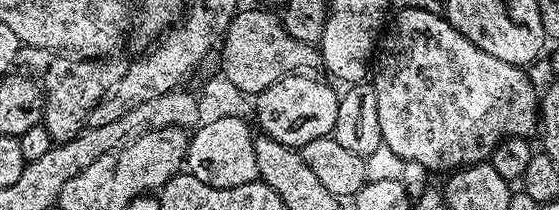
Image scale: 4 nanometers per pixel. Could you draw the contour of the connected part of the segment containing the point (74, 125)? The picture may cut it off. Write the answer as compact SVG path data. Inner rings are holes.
M24 45L19 47L16 66L24 69L30 76L39 77L45 96L43 126L47 133L51 133L54 144L65 143L84 131L91 109L95 109L95 105L99 105L101 98L109 94L115 85L119 85L119 81L127 73L130 60L113 58L74 59L47 49Z

